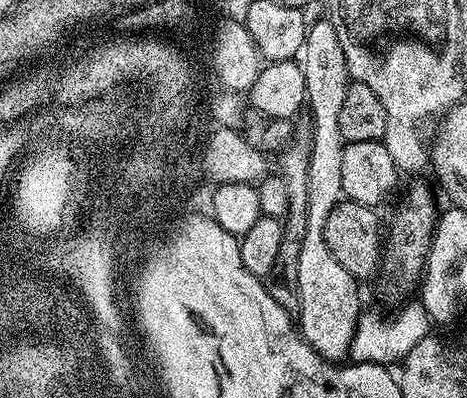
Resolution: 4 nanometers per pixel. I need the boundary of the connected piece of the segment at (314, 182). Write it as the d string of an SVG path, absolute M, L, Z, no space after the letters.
M331 19L312 22L305 34L301 50L301 66L306 80L305 101L312 116L312 146L308 148L306 174L307 230L300 243L294 271L297 293L298 328L307 342L331 362L343 361L350 353L351 343L362 313L359 281L334 260L325 244L327 217L344 196L342 188L342 152L346 145L338 125L343 97L351 81L345 52L338 41Z

